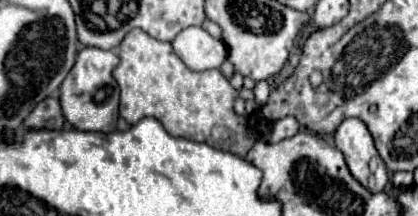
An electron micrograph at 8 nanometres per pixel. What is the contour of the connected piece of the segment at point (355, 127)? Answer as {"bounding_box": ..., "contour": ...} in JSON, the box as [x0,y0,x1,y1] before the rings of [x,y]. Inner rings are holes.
{"bounding_box":[334,119,376,187],"contour":[[[346,119],[334,133],[334,143],[344,153],[354,179],[366,187],[370,177],[370,159],[376,155],[374,141],[366,125],[360,119]]]}

